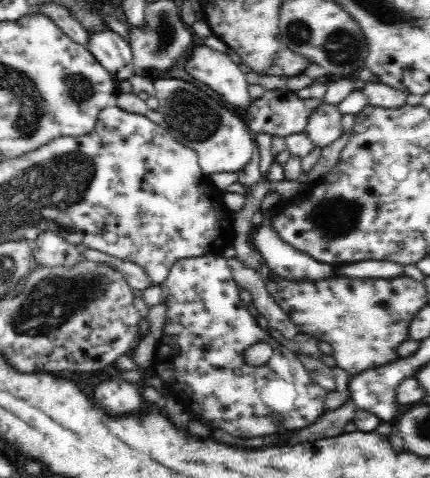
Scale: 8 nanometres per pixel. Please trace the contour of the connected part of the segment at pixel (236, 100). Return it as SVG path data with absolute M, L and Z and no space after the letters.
M205 44L193 46L183 68L193 80L215 90L231 108L247 110L253 104L247 92L251 86L247 74L239 70L239 64L235 64L229 54L213 50Z

